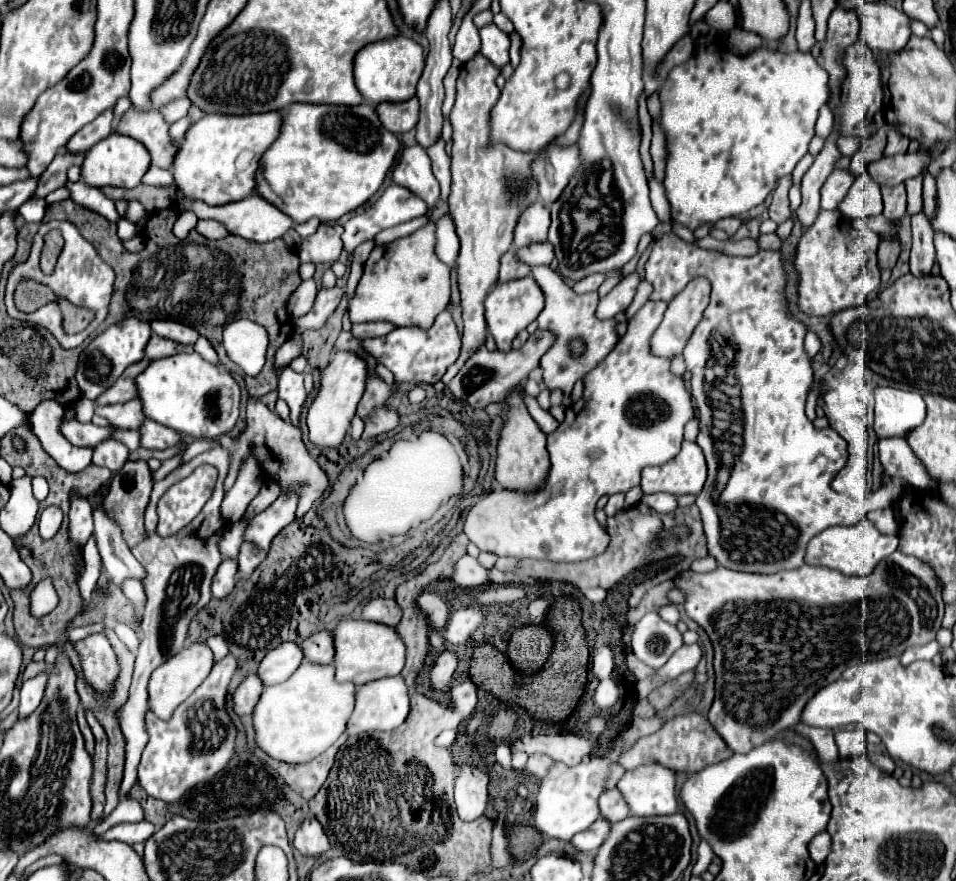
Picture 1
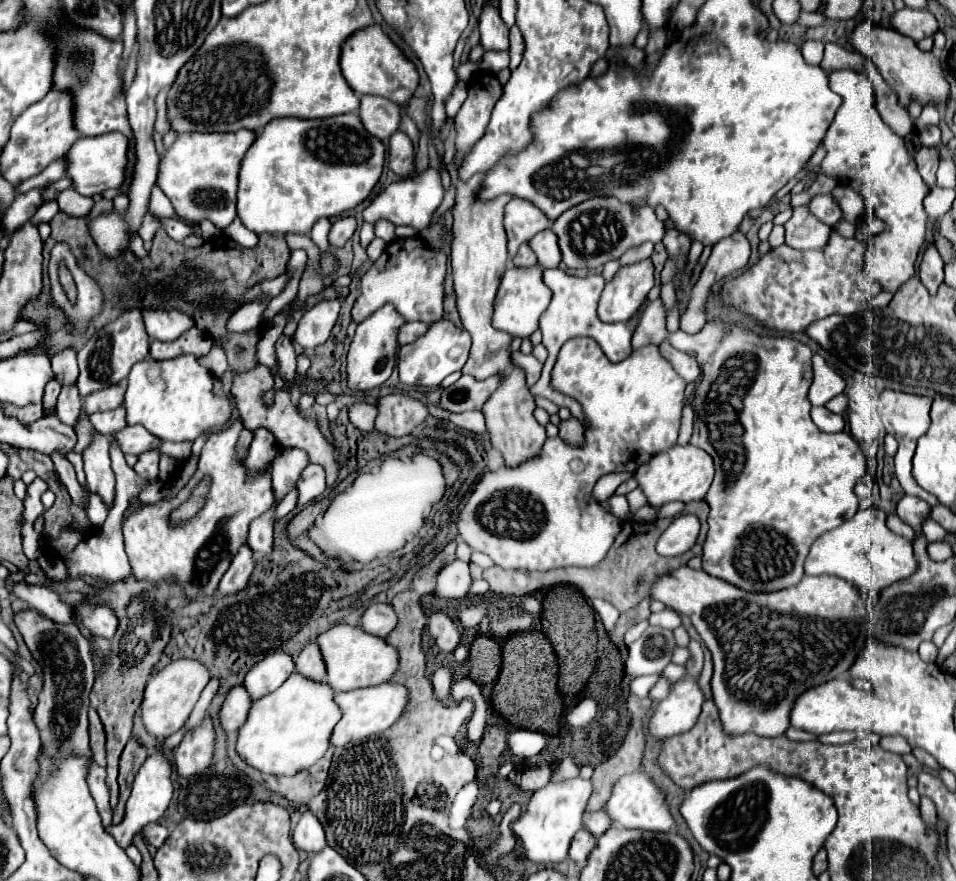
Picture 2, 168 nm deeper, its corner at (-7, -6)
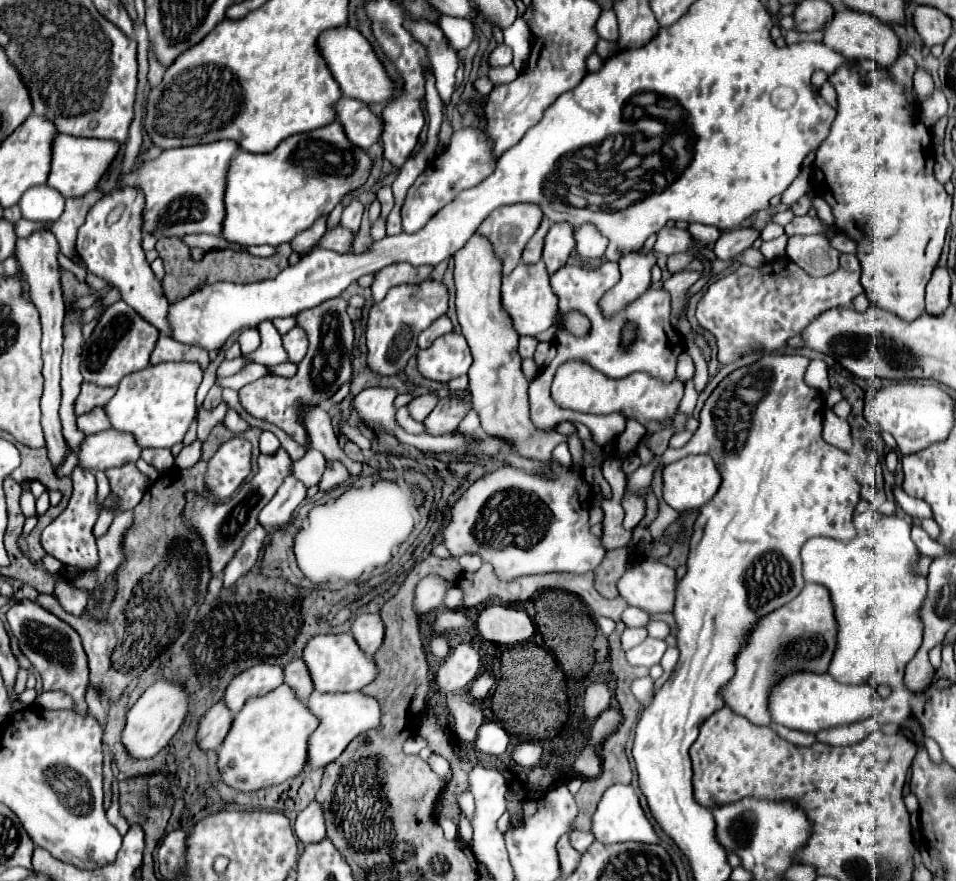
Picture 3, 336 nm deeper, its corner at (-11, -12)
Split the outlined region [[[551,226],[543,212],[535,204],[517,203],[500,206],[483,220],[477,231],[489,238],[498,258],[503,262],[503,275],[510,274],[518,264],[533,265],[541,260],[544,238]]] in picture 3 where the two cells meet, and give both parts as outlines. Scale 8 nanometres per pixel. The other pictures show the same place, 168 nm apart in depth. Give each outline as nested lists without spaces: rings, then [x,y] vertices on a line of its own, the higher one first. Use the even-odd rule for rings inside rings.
[[[517,203],[500,206],[498,209],[483,220],[477,231],[479,234],[489,238],[491,246],[498,258],[503,262],[503,275],[510,274],[521,262],[524,247],[532,238],[532,235],[538,230],[543,220],[543,212],[535,204]]]
[[[543,217],[543,220],[538,227],[538,230],[532,235],[530,241],[524,247],[522,252],[521,261],[523,264],[533,265],[537,264],[541,260],[543,247],[544,247],[544,238],[551,226],[550,221],[547,221],[547,218]]]

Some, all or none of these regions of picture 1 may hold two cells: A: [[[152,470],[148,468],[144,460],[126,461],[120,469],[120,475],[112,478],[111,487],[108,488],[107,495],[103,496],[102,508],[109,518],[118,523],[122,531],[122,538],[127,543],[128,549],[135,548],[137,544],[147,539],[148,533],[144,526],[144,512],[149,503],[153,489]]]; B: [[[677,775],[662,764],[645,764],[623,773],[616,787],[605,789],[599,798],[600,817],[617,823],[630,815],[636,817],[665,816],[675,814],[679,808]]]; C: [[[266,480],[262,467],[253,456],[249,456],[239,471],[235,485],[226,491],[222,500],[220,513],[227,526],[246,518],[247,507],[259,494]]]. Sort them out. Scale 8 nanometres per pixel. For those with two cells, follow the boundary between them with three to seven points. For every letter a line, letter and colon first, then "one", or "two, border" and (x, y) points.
A: one
B: two, border (617, 786), (623, 800), (631, 814)
C: one

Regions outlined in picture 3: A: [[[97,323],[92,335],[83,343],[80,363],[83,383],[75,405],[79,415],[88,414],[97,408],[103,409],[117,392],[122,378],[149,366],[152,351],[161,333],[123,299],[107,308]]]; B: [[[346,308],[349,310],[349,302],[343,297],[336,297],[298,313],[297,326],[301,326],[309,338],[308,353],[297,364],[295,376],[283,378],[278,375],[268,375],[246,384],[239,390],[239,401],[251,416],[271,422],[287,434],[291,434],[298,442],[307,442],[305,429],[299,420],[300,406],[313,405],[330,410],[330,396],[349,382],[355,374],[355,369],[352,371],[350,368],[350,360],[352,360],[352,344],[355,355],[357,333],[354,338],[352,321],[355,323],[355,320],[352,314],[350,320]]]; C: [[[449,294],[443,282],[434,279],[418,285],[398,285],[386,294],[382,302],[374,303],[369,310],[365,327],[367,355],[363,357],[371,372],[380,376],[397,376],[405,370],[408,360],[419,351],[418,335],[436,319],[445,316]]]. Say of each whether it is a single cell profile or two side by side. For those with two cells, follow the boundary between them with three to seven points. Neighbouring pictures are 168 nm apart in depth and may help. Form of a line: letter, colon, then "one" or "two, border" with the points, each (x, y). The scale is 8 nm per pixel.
A: two, border (83, 381), (93, 382), (100, 386), (116, 387)
B: one
C: one

